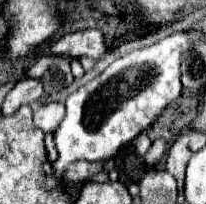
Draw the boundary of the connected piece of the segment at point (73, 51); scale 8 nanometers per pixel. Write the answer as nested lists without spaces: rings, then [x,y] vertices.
[[[81,30],[65,34],[51,46],[49,54],[69,54],[73,58],[93,58],[101,60],[105,56],[107,48],[103,42],[103,34],[99,30]]]

